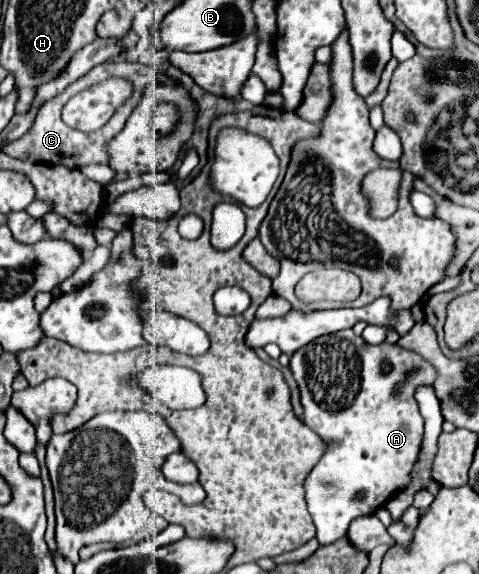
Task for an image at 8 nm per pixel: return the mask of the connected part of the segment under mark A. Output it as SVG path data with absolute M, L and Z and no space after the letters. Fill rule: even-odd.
M353 330L319 336L305 348L299 348L291 356L291 370L301 390L301 402L305 408L303 422L327 440L329 446L305 480L309 514L317 528L317 540L325 546L347 536L351 520L373 514L381 504L385 504L385 500L410 484L423 438L423 416L419 414L415 390L419 386L431 386L433 380L437 380L437 370L417 352L389 342L371 346ZM383 362L389 362L389 372L381 370ZM399 382L403 382L403 388L401 394L395 396L393 388ZM359 490L365 492L365 498L357 498Z

